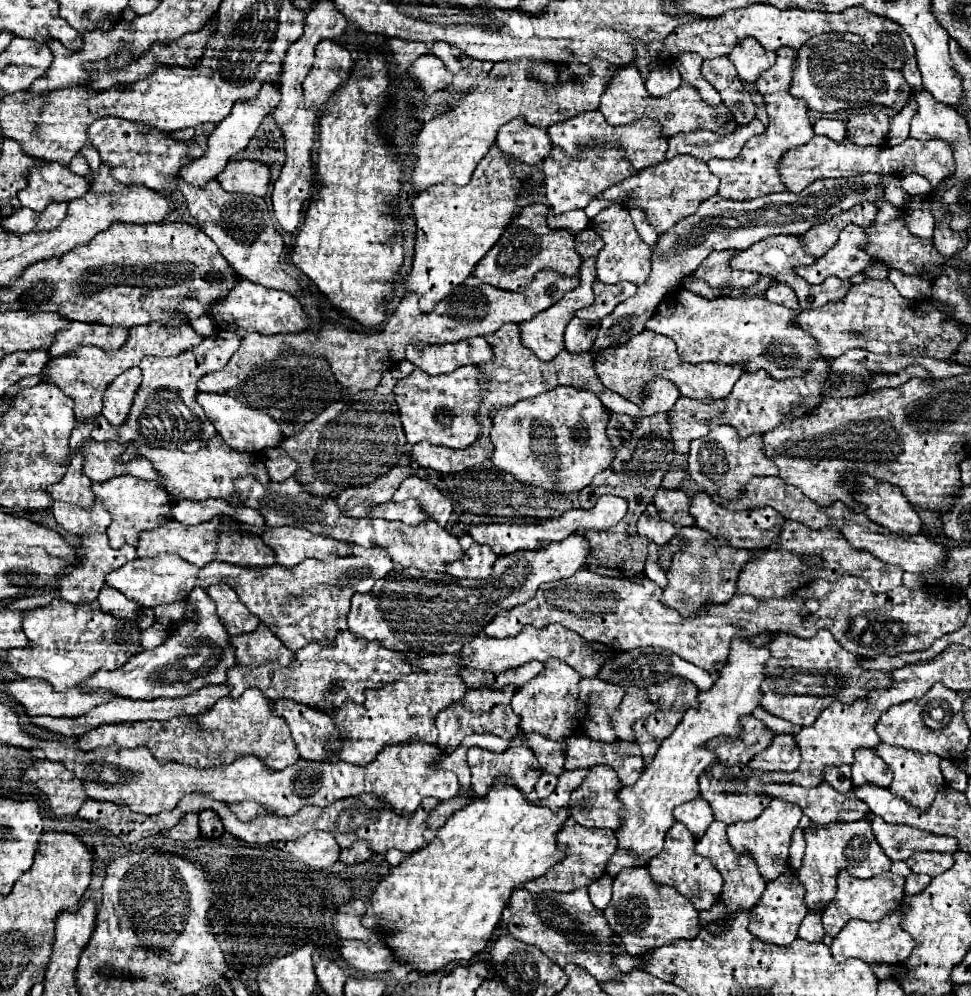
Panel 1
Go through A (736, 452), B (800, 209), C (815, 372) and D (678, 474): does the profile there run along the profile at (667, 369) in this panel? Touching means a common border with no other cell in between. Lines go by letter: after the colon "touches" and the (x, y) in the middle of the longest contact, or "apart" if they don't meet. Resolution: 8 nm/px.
A: apart
B: touches (622, 344)
C: touches (712, 400)
D: apart

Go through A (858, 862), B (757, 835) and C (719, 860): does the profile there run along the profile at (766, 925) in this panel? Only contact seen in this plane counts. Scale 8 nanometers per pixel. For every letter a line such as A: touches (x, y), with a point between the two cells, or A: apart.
A: touches (804, 890)
B: touches (779, 875)
C: touches (761, 895)

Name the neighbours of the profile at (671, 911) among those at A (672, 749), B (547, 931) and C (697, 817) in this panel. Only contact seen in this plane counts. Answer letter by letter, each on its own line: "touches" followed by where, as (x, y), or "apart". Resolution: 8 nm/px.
A: touches (627, 867)
B: touches (611, 926)
C: apart

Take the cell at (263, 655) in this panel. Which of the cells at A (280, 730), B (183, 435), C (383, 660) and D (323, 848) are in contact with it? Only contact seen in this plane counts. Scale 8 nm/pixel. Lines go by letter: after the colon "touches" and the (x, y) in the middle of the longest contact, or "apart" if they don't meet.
A: apart
B: apart
C: touches (270, 662)
D: apart

